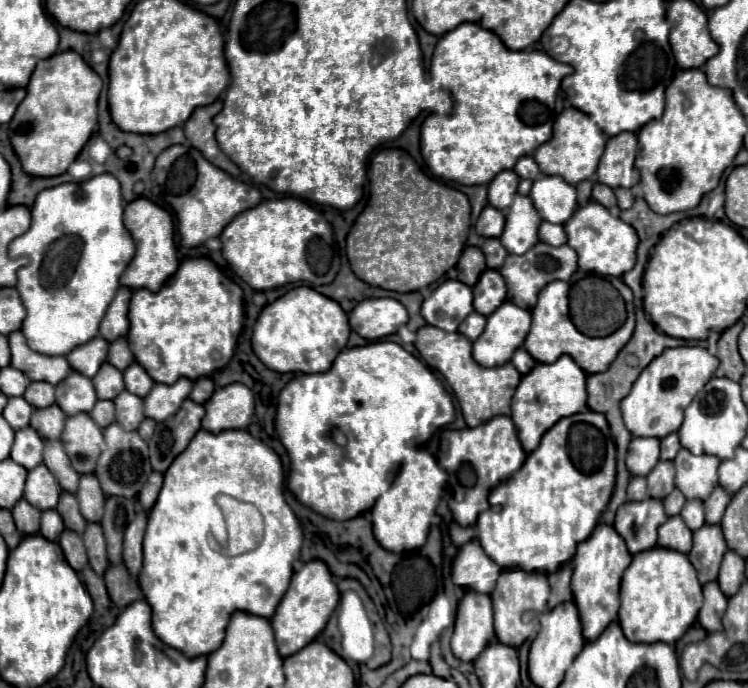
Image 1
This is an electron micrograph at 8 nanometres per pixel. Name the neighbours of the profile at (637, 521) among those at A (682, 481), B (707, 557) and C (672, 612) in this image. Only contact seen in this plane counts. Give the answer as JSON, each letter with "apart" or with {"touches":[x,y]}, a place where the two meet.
{"A":"apart","B":"apart","C":{"touches":[645,549]}}

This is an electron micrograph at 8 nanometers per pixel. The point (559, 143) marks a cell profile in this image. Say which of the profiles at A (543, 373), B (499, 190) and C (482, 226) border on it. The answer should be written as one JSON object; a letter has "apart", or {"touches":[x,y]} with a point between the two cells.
{"A":"apart","B":"apart","C":"apart"}

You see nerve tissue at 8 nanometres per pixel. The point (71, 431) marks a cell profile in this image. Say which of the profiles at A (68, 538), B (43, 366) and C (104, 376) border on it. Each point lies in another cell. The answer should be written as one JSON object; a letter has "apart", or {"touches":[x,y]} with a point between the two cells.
{"A":"apart","B":"apart","C":"apart"}

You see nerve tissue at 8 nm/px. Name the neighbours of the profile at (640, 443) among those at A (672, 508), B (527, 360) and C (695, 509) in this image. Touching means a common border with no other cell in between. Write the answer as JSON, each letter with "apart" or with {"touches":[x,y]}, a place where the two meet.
{"A":"apart","B":"apart","C":"apart"}

